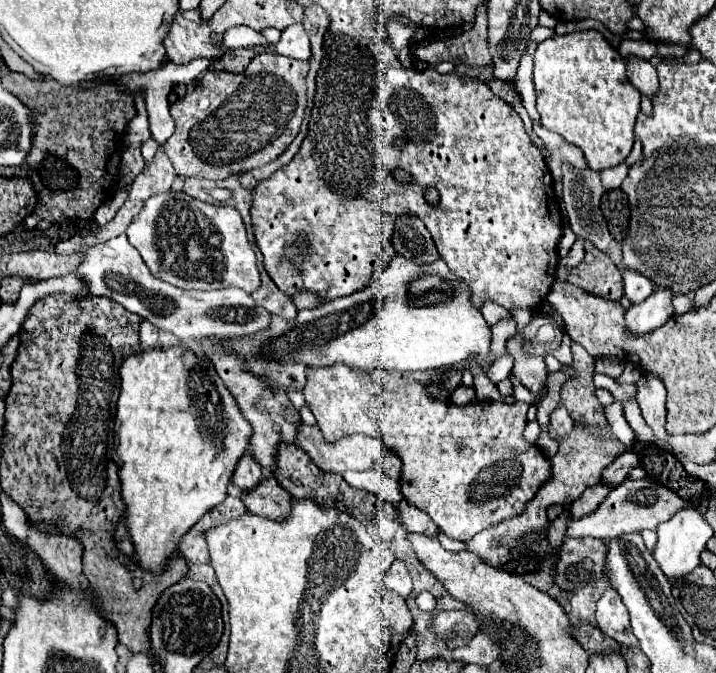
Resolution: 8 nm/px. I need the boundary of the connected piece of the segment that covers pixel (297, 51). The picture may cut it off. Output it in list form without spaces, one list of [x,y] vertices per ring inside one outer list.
[[[300,23],[290,25],[282,31],[282,39],[278,45],[274,45],[274,51],[290,59],[310,59],[310,37]]]

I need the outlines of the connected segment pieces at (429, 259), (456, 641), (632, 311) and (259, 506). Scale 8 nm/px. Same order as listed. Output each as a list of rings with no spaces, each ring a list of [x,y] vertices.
[[[398,215],[394,225],[394,235],[392,235],[392,245],[398,253],[422,265],[434,263],[440,257],[430,231],[416,215]]]
[[[472,607],[462,611],[440,611],[434,617],[434,631],[440,639],[446,641],[450,649],[462,647],[478,633],[476,611]]]
[[[656,287],[648,299],[632,305],[626,311],[626,327],[630,333],[650,333],[658,325],[664,325],[674,315],[672,297],[672,289]]]
[[[274,477],[262,479],[254,489],[242,491],[242,503],[250,513],[258,513],[270,519],[284,519],[290,513],[290,493],[278,485]]]

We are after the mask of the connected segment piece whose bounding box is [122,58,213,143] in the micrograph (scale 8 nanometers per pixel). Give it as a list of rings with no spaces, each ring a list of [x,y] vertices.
[[[201,58],[201,60],[197,60],[197,67],[194,67],[193,65],[174,65],[172,61],[166,61],[164,69],[150,71],[150,73],[144,73],[144,75],[132,73],[132,75],[124,75],[122,77],[122,81],[130,81],[130,89],[134,89],[134,87],[144,87],[146,89],[146,111],[148,111],[152,139],[156,139],[158,143],[164,143],[174,133],[174,119],[172,119],[168,102],[168,95],[172,91],[172,85],[190,83],[190,81],[202,77],[211,68],[212,63],[213,61],[210,59]]]

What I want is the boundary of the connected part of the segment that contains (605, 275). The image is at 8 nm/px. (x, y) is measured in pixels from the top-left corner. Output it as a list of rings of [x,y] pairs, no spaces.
[[[586,249],[584,261],[570,269],[568,281],[572,285],[578,285],[586,289],[588,293],[594,293],[598,297],[606,297],[612,301],[618,301],[624,295],[624,283],[618,267],[612,263],[612,259],[600,251],[600,249]]]

